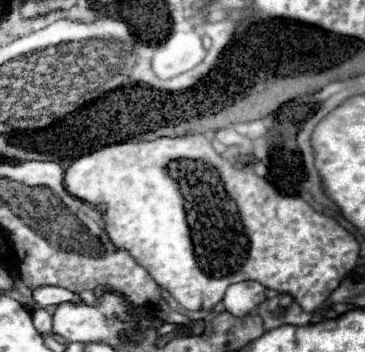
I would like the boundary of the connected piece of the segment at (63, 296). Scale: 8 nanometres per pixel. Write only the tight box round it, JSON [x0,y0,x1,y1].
[32,285,80,308]

